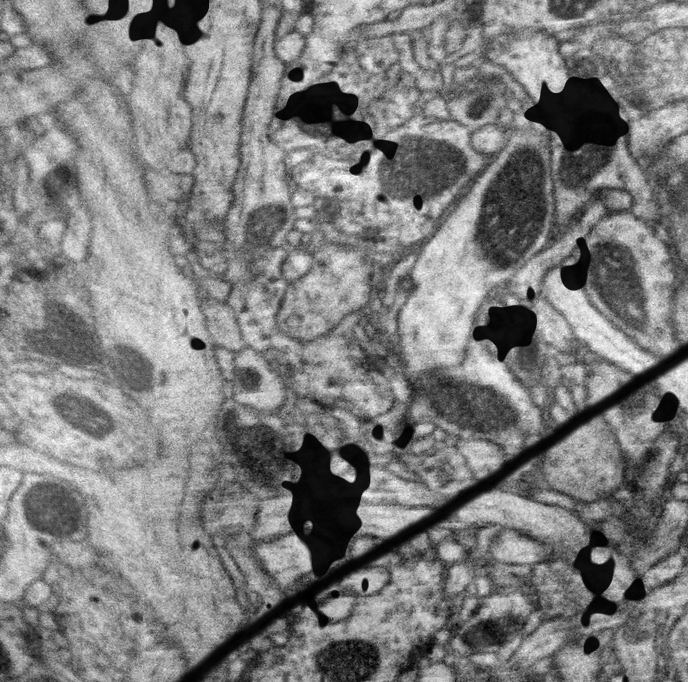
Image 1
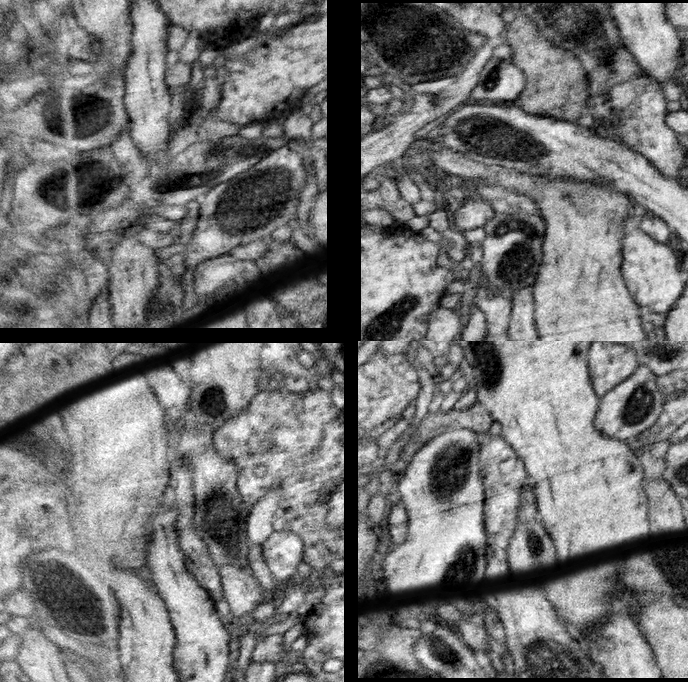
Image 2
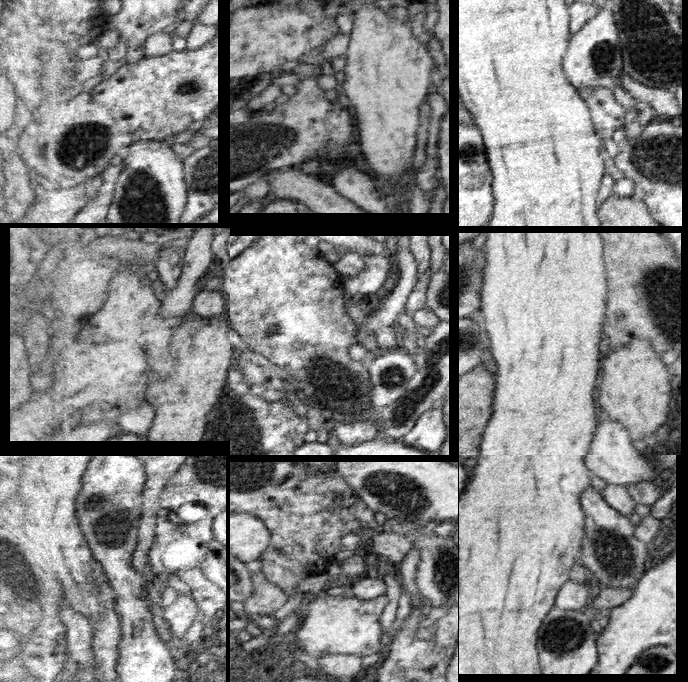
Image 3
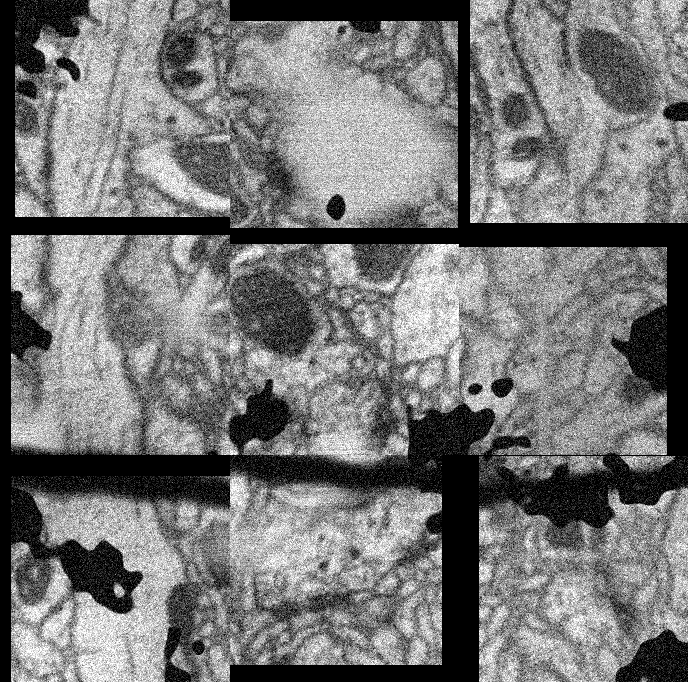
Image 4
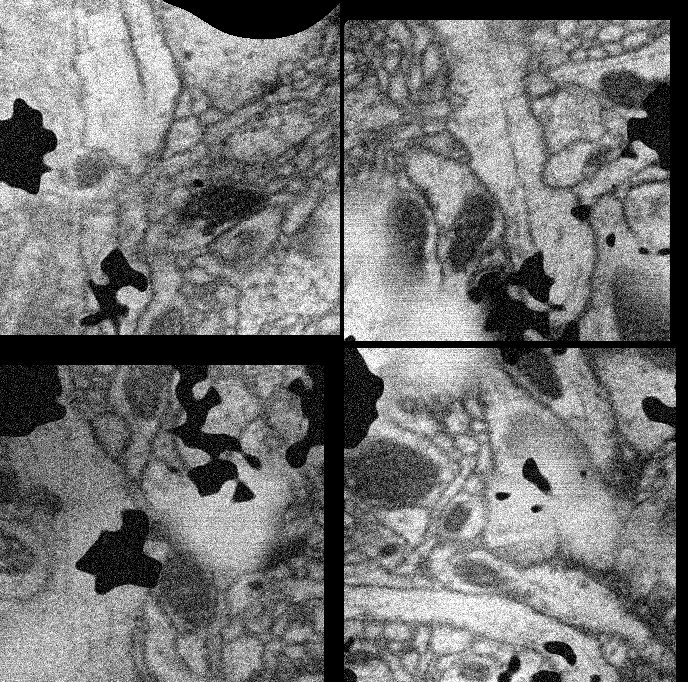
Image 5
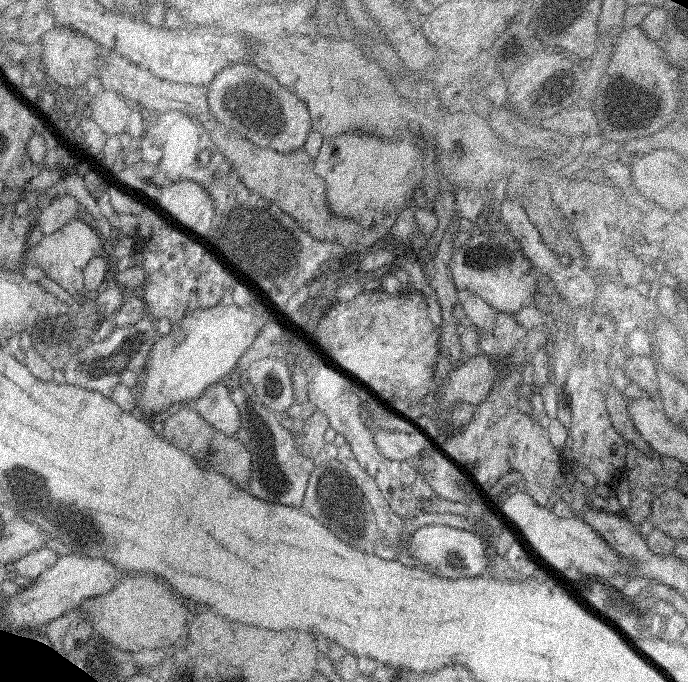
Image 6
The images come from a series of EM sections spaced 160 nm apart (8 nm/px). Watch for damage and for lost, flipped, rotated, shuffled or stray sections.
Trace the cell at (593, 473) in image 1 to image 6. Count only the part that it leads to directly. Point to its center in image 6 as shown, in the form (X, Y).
(223, 456)

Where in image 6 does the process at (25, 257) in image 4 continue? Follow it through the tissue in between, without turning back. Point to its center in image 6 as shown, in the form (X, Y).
(59, 591)

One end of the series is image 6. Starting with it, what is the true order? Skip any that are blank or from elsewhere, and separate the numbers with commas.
6, 3, 4, 2, 5, 1

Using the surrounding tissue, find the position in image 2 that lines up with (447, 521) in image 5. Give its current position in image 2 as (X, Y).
(485, 96)

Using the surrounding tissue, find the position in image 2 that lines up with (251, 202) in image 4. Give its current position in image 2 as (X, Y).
(429, 133)

